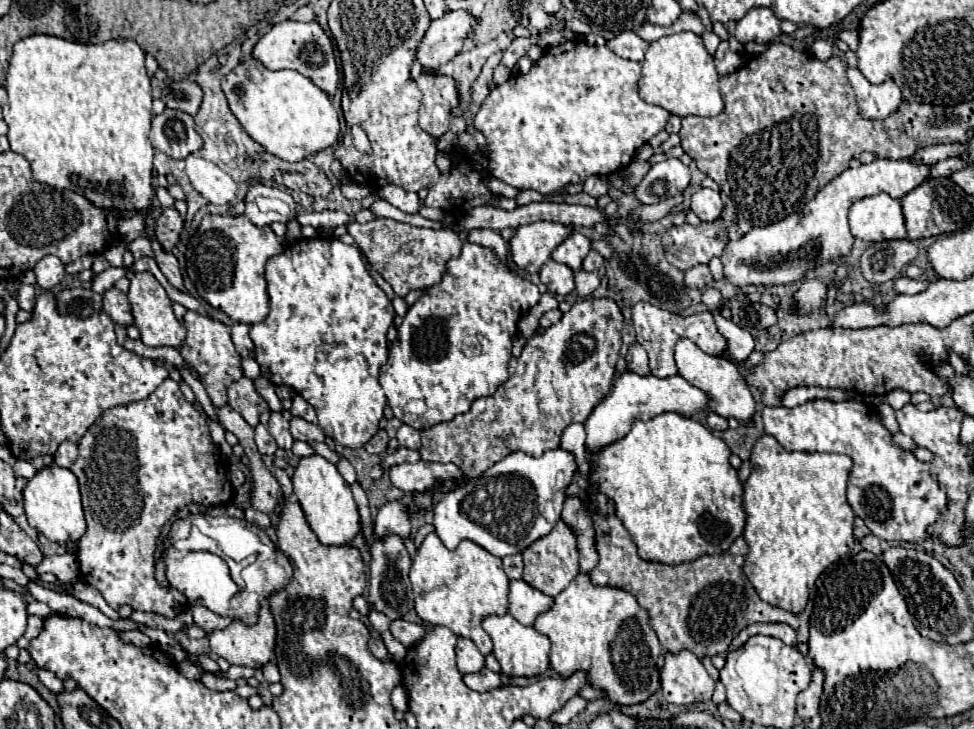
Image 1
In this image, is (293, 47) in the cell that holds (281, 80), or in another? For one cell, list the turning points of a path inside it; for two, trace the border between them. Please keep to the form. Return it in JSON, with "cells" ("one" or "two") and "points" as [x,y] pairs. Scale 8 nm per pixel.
{"cells":"two","points":[[252,58],[259,61],[270,71],[294,70],[301,73],[331,98]]}

